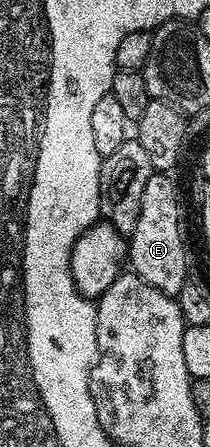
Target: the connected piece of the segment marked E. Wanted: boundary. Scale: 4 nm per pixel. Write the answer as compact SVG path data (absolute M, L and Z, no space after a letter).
M152 174L149 182L145 182L145 194L141 194L141 214L137 218L137 226L129 233L129 268L134 275L149 282L149 286L167 296L178 297L181 286L187 281L189 269L187 248L183 245L183 232L179 229L179 192L171 178L167 174Z

